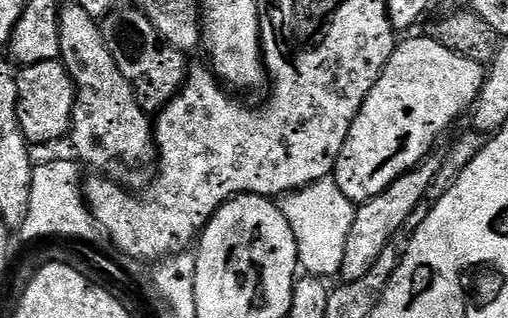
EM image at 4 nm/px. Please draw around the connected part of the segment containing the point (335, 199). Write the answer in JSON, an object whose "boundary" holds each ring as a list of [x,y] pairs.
{"boundary":[[[317,181],[291,193],[280,205],[287,224],[290,225],[295,247],[298,249],[298,264],[303,274],[319,279],[334,277],[343,255],[343,243],[347,239],[352,216],[352,203],[326,181]]]}

